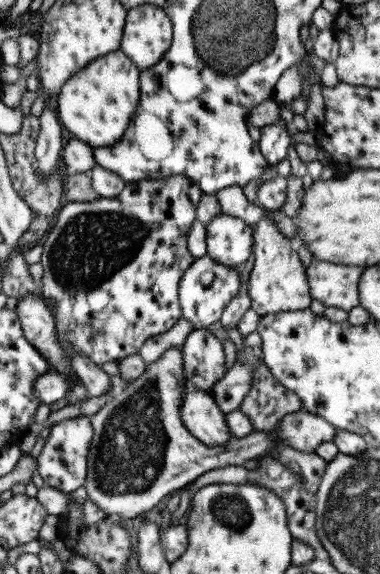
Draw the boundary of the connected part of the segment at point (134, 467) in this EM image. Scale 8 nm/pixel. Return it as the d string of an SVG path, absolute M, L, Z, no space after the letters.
M172 346L155 362L144 366L139 377L88 417L92 439L82 488L85 498L101 508L106 517L110 514L122 519L141 516L164 497L179 493L204 472L242 465L277 446L289 446L297 452L315 452L319 444L333 440L335 427L320 416L299 410L283 416L272 432L251 432L219 448L204 446L187 432L180 419L180 400L186 382L181 346Z

